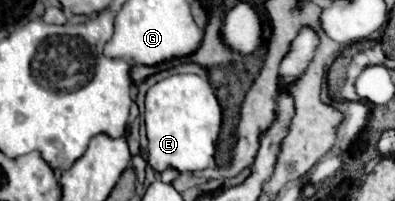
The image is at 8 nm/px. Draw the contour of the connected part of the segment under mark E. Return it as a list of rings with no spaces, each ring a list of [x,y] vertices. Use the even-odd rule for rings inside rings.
[[[174,74],[156,82],[146,92],[148,164],[162,172],[168,166],[180,172],[204,170],[214,162],[216,140],[222,122],[222,108],[208,80],[198,74]]]

